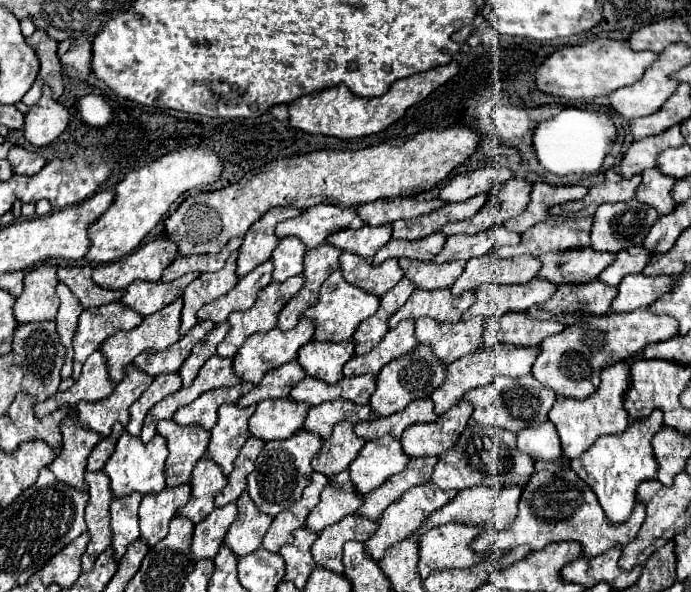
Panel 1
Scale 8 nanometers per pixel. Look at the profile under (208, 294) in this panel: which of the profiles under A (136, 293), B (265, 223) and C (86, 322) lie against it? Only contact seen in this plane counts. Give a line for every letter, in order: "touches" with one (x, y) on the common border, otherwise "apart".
A: touches (188, 284)
B: touches (236, 265)
C: apart

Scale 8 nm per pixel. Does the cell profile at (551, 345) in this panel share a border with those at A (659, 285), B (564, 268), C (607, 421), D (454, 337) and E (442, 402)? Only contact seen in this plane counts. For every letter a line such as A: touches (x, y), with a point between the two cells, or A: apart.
A: touches (628, 311)
B: apart
C: touches (597, 387)
D: apart
E: touches (534, 360)

